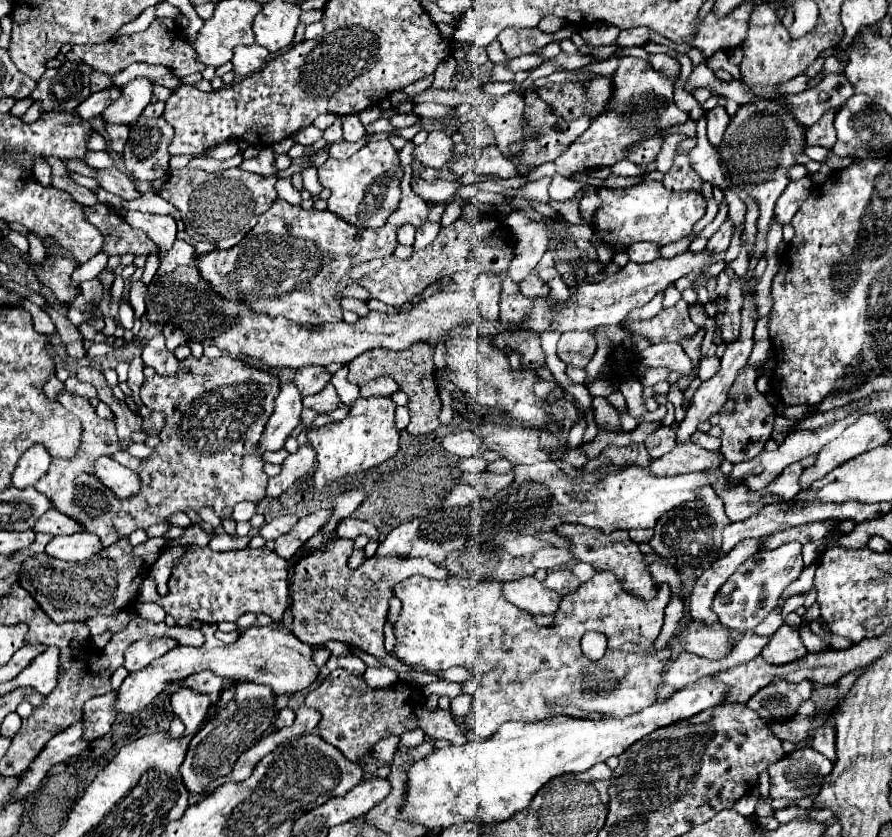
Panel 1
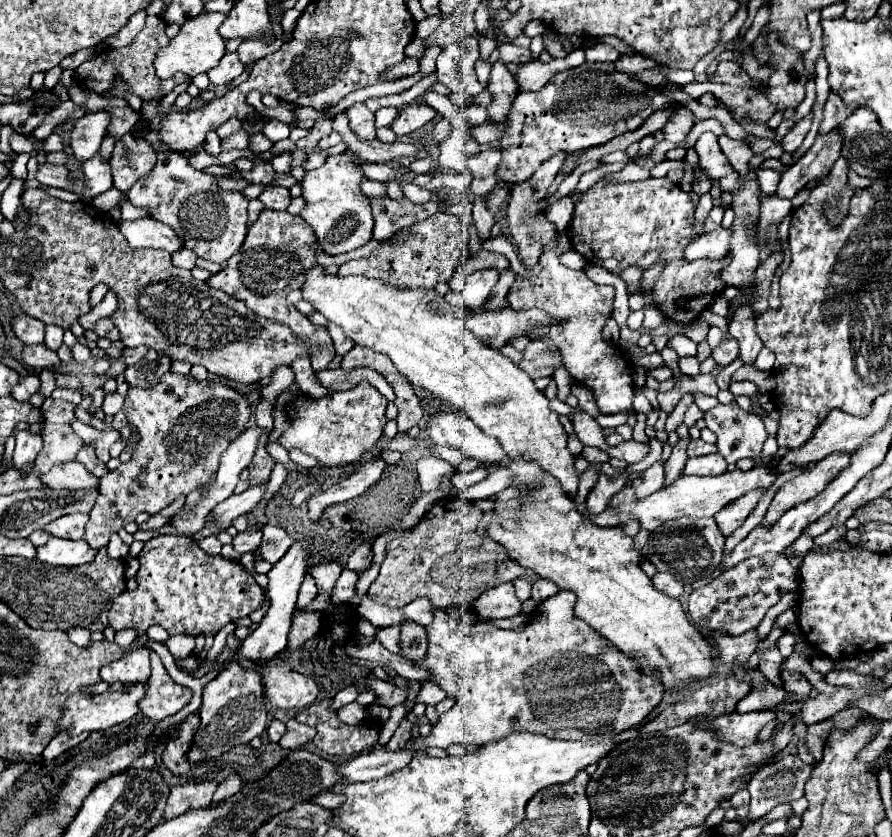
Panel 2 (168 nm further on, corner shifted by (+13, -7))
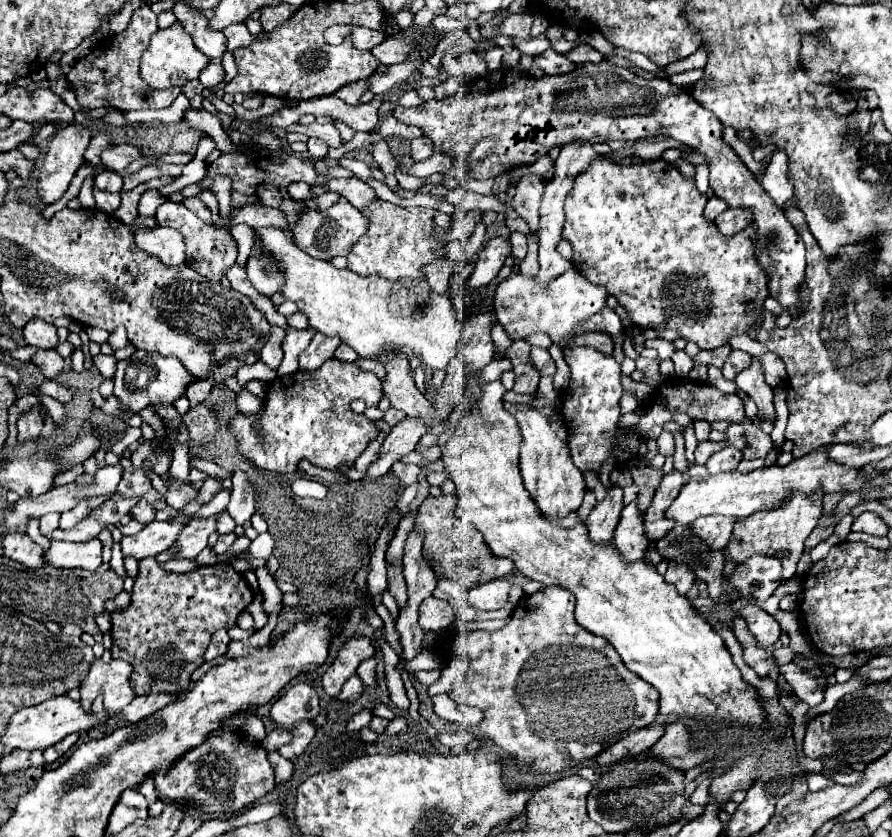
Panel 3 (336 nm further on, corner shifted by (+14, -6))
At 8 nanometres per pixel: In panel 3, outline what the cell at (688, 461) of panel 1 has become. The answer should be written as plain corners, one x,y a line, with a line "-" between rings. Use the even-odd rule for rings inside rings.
724,447
722,451
714,453
714,455
706,461
706,469
708,469
708,473
712,473
712,475
724,473
724,471
734,471
740,461
742,461
740,451
736,451
734,447

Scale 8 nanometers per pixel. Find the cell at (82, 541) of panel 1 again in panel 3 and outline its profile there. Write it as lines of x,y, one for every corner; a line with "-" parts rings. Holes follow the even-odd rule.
92,539
86,543
50,541
50,549
44,551
44,561
52,567
82,567
94,571
102,563
102,543
100,539

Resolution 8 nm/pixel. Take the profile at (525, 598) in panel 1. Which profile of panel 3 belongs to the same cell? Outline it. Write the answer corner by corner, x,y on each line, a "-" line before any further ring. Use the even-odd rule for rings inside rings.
498,579
498,581
488,581
478,587
472,587
468,591
466,601
480,611
494,611
502,609
508,601
508,591
510,591
510,581

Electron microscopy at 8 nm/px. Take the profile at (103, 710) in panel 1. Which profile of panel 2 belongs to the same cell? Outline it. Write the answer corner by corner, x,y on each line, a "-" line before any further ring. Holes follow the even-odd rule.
87,732
81,734
81,736
77,736
77,738
71,738
71,736
67,736
67,734
57,734
57,736
45,746
45,750
43,750
43,758
45,758
45,760
53,760
53,758
61,756
63,752
67,752
69,748
77,746
79,742
83,742
87,736
89,736

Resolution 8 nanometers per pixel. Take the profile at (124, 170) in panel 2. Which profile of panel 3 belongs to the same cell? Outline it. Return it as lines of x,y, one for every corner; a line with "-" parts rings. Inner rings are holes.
100,171
94,177
94,185
104,191
122,191
122,177
116,171

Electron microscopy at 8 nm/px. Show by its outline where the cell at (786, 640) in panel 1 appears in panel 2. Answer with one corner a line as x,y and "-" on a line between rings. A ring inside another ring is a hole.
787,672
785,676
781,674
781,680
783,680
783,688
789,692
789,694
797,694
797,696
807,696
811,692
811,684
809,680
801,674
801,672

